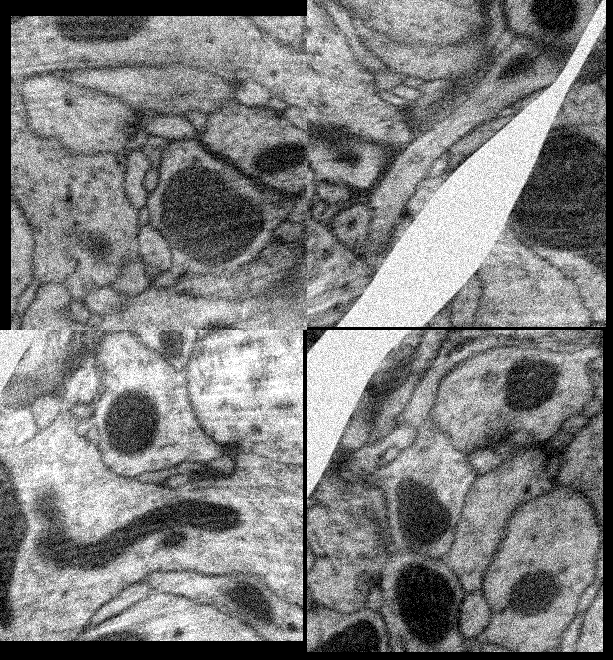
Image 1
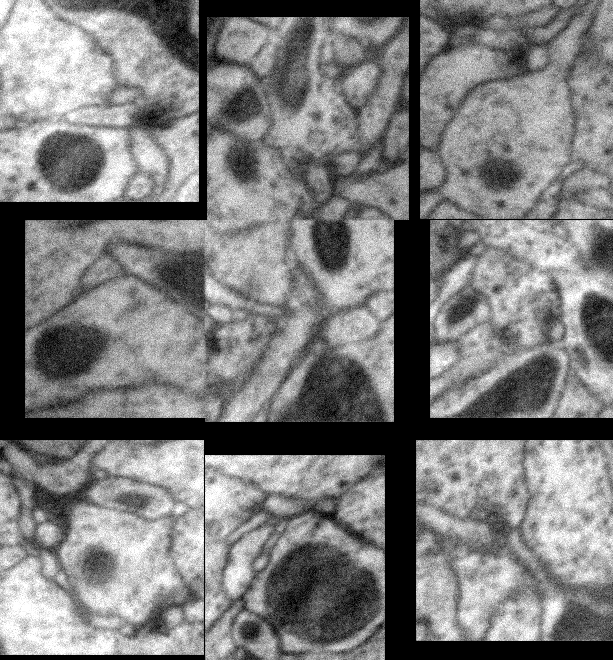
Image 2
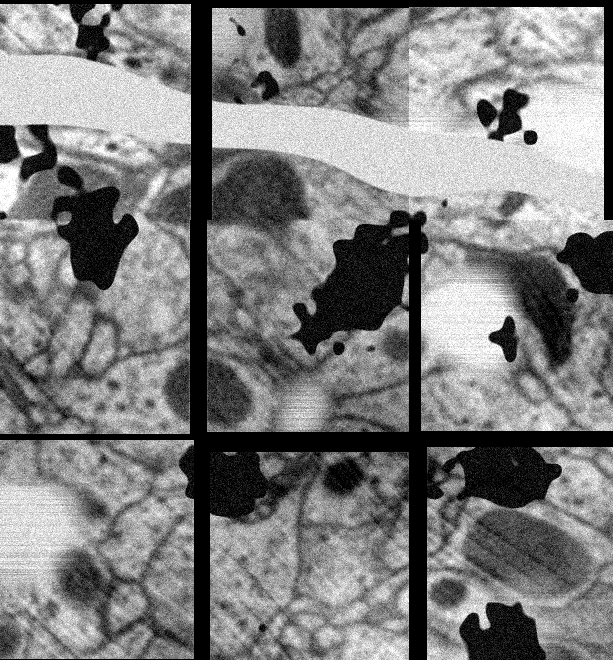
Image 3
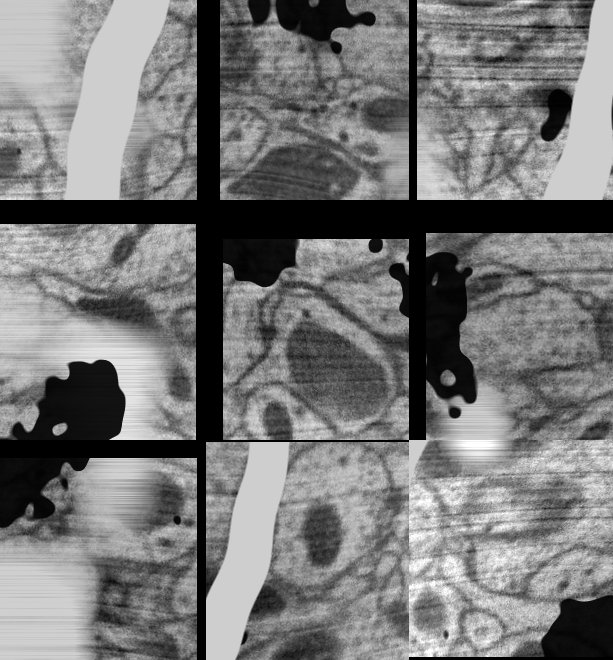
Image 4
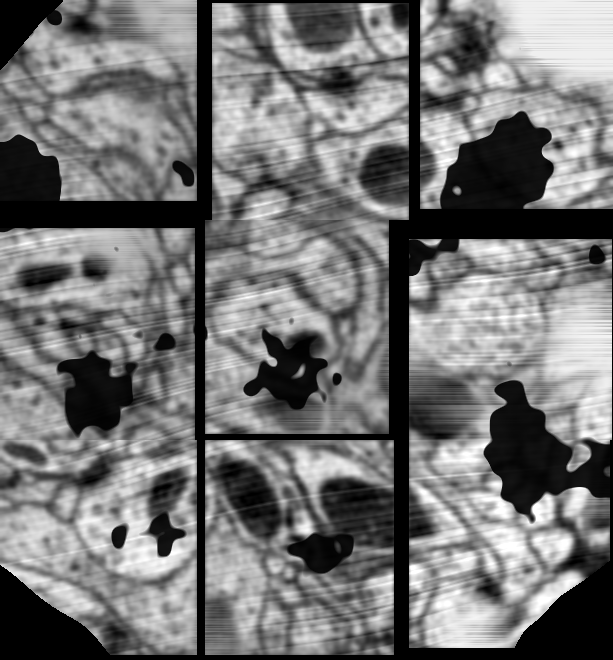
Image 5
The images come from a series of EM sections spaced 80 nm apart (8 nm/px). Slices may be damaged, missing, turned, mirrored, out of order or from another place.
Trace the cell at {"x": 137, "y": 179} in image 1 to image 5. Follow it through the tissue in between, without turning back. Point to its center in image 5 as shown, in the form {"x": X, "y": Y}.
{"x": 346, "y": 106}

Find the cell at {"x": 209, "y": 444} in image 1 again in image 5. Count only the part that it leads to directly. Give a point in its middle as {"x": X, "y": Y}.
{"x": 2, "y": 402}

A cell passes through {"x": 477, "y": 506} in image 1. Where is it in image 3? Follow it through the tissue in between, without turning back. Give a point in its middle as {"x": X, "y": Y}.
{"x": 137, "y": 542}

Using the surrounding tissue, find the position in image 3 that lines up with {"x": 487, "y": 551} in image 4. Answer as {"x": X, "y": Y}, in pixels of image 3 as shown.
{"x": 274, "y": 319}

